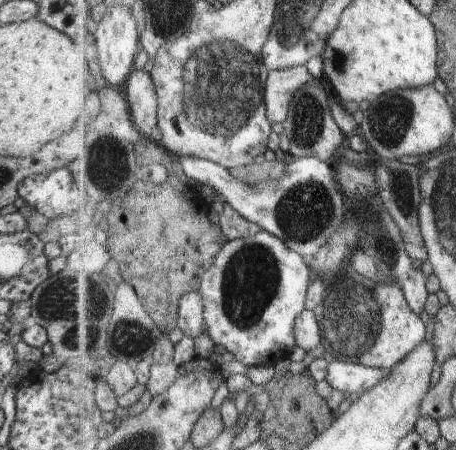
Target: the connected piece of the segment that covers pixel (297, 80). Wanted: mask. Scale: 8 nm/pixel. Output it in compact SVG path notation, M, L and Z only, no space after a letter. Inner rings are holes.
M306 64L294 68L271 70L266 97L271 121L285 123L289 119L295 95L305 85L315 80Z

